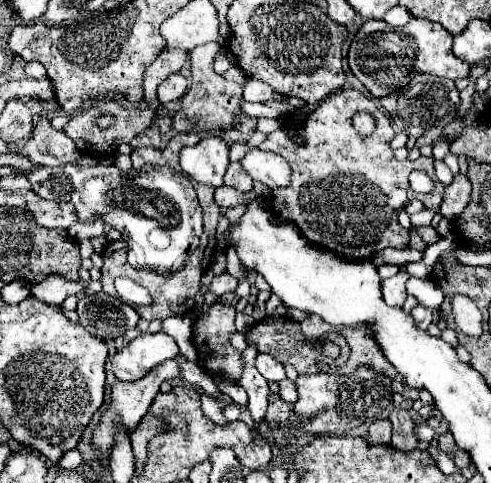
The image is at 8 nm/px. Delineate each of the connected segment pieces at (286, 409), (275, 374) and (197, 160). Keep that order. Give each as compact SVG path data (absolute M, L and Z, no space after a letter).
M279 394L269 396L269 408L267 408L267 414L265 414L265 420L269 422L269 426L273 426L273 428L285 426L287 420L291 418L291 414L293 414L293 406L283 402L279 398Z
M259 354L259 356L257 356L257 368L259 368L259 372L263 374L263 378L265 378L267 382L281 382L281 380L287 378L283 364L277 362L277 360L275 360L273 356L269 356L269 354Z
M219 136L203 138L195 146L185 146L181 150L183 172L199 184L213 188L223 186L223 176L229 166L229 146Z

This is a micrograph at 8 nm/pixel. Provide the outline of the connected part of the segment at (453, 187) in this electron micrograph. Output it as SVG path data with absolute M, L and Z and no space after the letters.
M459 174L449 186L445 186L445 196L439 214L445 216L447 220L455 220L467 208L469 200L471 200L471 182L467 176Z

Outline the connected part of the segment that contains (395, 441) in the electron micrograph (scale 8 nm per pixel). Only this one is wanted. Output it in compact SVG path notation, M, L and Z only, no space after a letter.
M394 409L389 420L392 424L391 444L397 450L413 450L417 448L417 438L414 435L414 422L405 409Z

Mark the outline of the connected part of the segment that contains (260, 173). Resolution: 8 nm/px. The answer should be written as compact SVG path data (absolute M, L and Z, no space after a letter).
M251 148L241 158L241 166L253 180L259 180L259 182L267 184L269 188L279 188L279 186L289 184L291 168L289 168L287 160L277 154L263 152L259 148Z

